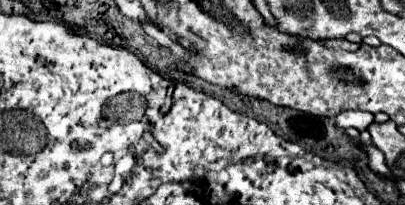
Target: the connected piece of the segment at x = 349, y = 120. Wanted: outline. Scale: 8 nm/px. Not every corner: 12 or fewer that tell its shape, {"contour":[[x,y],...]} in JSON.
{"contour":[[344,110],[334,118],[342,128],[366,130],[374,122],[372,112]]}

